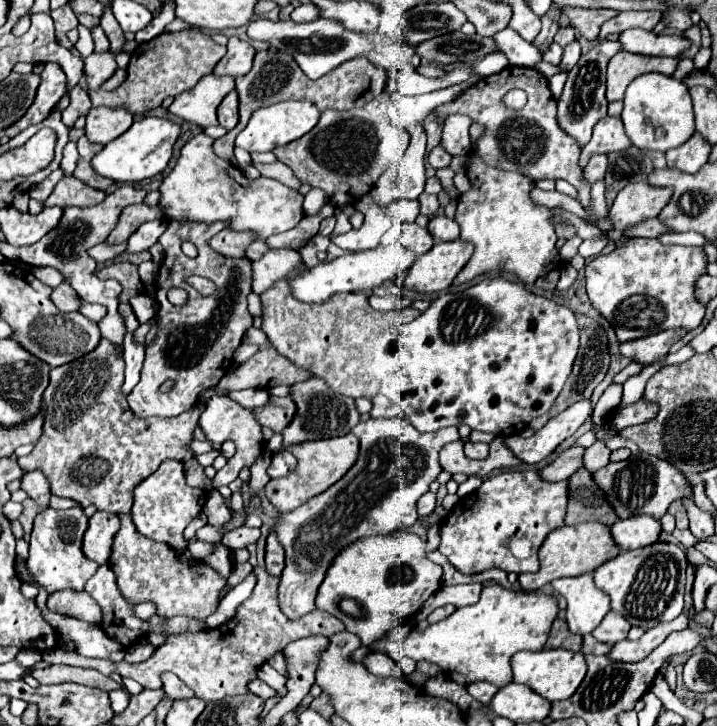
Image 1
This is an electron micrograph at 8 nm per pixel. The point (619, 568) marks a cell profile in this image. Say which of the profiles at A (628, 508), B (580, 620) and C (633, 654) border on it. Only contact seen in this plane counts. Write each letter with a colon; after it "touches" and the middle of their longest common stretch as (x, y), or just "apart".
A: apart
B: touches (602, 590)
C: touches (683, 602)

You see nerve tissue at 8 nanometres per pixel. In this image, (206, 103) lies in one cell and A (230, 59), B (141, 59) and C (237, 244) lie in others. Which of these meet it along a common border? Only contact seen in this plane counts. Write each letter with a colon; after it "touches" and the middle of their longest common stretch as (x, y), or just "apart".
A: touches (223, 75)
B: touches (194, 84)
C: apart

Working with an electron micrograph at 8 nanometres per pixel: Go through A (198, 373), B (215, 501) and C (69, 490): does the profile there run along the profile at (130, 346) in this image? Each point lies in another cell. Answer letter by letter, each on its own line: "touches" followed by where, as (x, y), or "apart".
A: touches (140, 373)
B: apart
C: touches (124, 373)

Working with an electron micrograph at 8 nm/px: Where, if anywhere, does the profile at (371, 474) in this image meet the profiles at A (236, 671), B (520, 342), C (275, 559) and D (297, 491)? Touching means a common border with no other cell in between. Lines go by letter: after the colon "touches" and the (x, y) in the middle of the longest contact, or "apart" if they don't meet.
A: touches (281, 609)
B: touches (428, 431)
C: touches (284, 551)
D: touches (335, 481)

